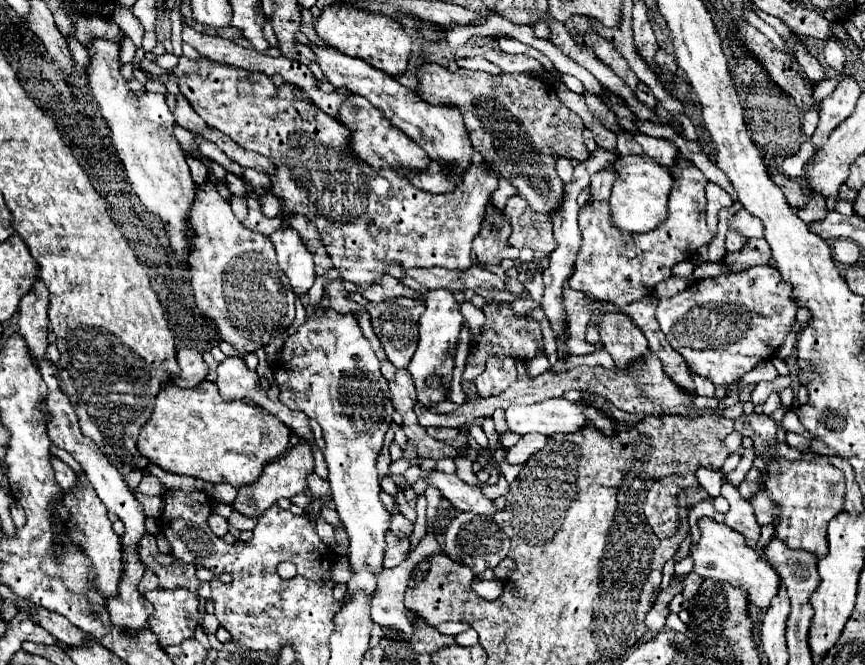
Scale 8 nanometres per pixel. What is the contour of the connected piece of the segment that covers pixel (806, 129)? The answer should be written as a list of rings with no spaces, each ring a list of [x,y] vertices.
[[[813,109],[808,110],[803,116],[802,130],[804,134],[811,137],[819,122],[819,113]]]

